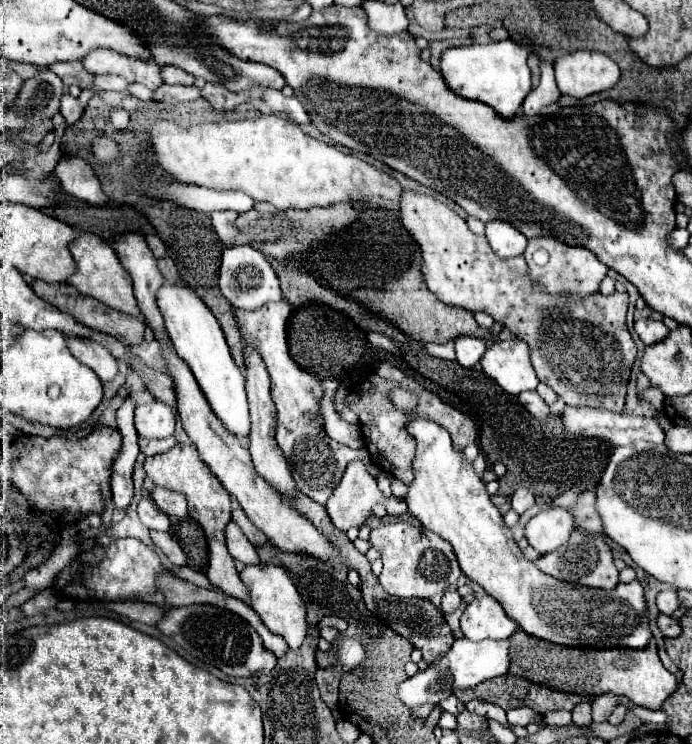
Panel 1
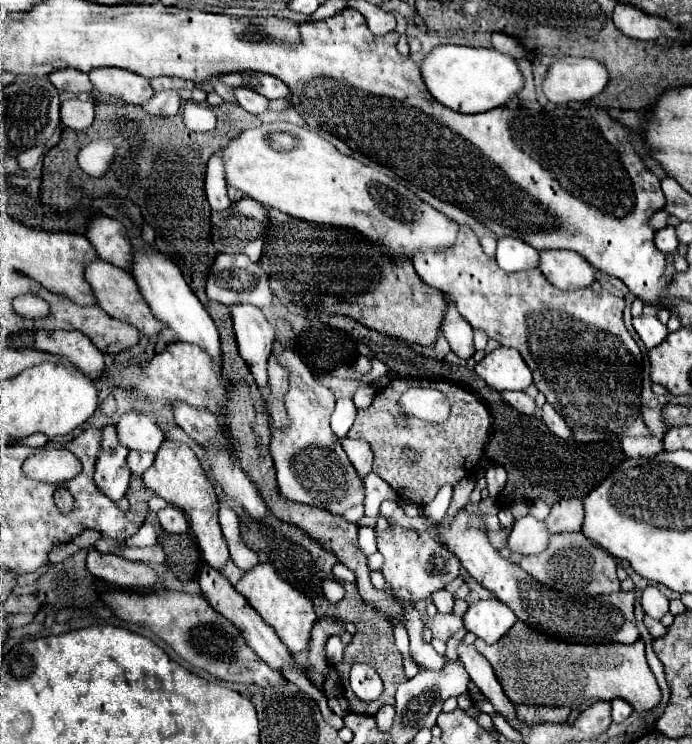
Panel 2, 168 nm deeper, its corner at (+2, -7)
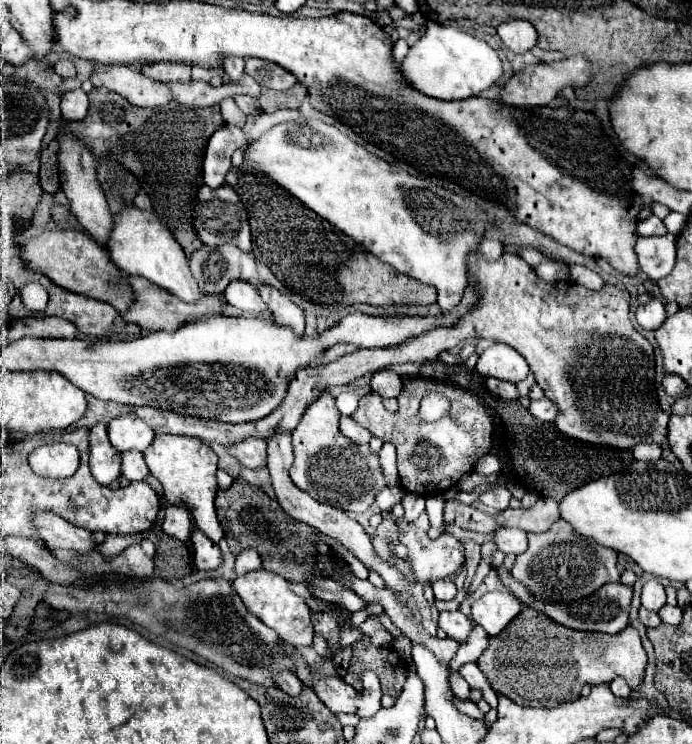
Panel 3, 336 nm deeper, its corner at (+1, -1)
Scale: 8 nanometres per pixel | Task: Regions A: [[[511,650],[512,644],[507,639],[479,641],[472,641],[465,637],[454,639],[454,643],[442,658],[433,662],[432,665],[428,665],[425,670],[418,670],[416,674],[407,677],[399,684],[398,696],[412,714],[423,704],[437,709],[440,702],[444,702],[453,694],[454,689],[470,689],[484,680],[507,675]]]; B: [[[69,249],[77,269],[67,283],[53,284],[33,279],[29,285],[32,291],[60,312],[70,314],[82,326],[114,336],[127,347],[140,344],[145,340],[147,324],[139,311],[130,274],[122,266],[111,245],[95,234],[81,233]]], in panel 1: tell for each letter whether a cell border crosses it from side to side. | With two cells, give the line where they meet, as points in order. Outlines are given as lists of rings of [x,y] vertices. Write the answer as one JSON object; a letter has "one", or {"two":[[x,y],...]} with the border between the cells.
{"A":"one","B":{"two":[[66,283],[70,283],[85,295],[95,297],[117,311],[131,314],[144,321]]}}

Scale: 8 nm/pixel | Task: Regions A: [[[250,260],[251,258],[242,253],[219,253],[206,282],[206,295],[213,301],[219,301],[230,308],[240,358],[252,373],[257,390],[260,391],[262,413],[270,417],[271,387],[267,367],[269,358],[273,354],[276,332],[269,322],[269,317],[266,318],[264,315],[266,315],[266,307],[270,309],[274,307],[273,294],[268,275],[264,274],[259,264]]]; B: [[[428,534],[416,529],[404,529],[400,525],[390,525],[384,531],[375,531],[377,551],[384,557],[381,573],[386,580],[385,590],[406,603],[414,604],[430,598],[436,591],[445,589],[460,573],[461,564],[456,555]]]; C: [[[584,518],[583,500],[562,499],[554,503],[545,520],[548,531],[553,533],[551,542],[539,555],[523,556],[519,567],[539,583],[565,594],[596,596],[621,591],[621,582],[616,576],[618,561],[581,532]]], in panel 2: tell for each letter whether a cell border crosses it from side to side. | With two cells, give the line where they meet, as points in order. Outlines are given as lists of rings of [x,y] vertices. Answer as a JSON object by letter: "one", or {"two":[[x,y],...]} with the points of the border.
{"A":{"two":[[230,308],[236,304],[251,304],[264,312]]},"B":"one","C":{"two":[[580,532],[564,531],[553,534]]}}

